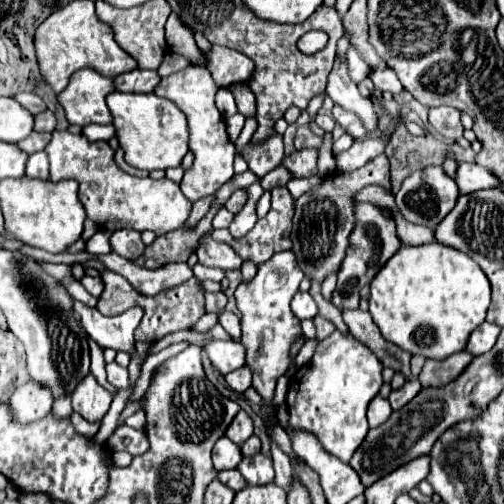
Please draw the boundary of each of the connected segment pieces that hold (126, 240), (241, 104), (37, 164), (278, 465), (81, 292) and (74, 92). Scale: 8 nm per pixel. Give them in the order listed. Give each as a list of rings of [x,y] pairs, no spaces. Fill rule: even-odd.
[[[130,229],[114,231],[110,245],[112,245],[114,253],[118,253],[120,257],[130,259],[130,261],[134,261],[134,257],[142,257],[142,249],[146,249],[146,245],[140,239],[140,233],[130,231]]]
[[[232,85],[230,91],[232,91],[234,97],[236,97],[238,111],[240,111],[244,117],[254,117],[254,115],[256,115],[256,99],[254,99],[254,93],[250,91],[250,87],[248,87],[248,85]]]
[[[44,151],[34,153],[34,155],[28,157],[26,175],[36,177],[36,179],[48,179],[48,157],[46,157]]]
[[[270,439],[270,443],[272,443],[272,447],[270,447],[270,451],[272,451],[272,461],[274,461],[274,469],[276,469],[276,479],[274,479],[274,483],[276,485],[280,485],[284,491],[288,491],[290,489],[290,483],[292,483],[292,479],[294,479],[294,475],[292,475],[292,465],[290,465],[290,457],[284,453],[284,451],[280,451],[280,447]]]
[[[71,276],[70,279],[71,280],[68,281],[69,283],[64,283],[70,295],[74,299],[86,304],[89,307],[96,307],[98,298],[92,296],[80,283],[80,281],[77,281],[73,276]]]
[[[80,69],[72,75],[58,99],[72,125],[84,127],[88,123],[112,123],[112,113],[106,105],[106,95],[112,91],[114,79],[102,77],[94,69]]]

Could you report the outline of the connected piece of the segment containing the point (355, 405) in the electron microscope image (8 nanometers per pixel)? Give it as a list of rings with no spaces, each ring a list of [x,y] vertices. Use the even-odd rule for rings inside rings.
[[[336,329],[320,341],[314,357],[290,377],[286,395],[290,429],[314,433],[330,455],[348,463],[368,433],[366,405],[370,405],[382,387],[382,369],[382,361],[362,341]]]

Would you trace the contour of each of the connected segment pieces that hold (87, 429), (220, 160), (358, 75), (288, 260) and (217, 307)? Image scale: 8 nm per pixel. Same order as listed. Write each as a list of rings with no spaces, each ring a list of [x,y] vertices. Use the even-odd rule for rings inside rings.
[[[72,413],[72,423],[74,423],[74,429],[76,429],[78,433],[88,435],[88,437],[96,435],[98,429],[100,429],[100,423],[90,423],[90,421],[86,421],[82,415],[78,415],[78,413]]]
[[[190,65],[184,71],[178,71],[170,77],[164,77],[156,87],[156,95],[174,101],[188,117],[190,127],[190,151],[194,153],[194,163],[184,171],[184,179],[180,183],[182,193],[194,203],[202,197],[214,195],[226,181],[234,175],[234,145],[226,131],[226,121],[214,105],[214,95],[218,87],[214,85],[210,71],[204,67]]]
[[[350,47],[350,49],[348,49],[348,53],[346,53],[346,57],[348,57],[350,77],[352,77],[352,81],[354,81],[354,83],[360,83],[362,79],[366,79],[366,77],[368,77],[368,73],[370,73],[370,67],[362,61],[362,57],[360,57],[358,49]]]
[[[280,251],[262,265],[258,265],[258,273],[252,281],[242,281],[236,291],[236,305],[242,313],[242,343],[248,349],[248,367],[254,373],[254,389],[260,393],[262,403],[266,407],[272,405],[274,389],[278,377],[286,373],[290,367],[290,347],[298,337],[302,337],[300,319],[294,317],[290,309],[292,297],[298,293],[298,285],[304,279],[302,269],[298,267],[298,261],[292,251]]]
[[[220,291],[220,293],[206,293],[204,309],[206,309],[206,313],[222,313],[226,303],[228,303],[228,299],[226,299],[224,291]]]

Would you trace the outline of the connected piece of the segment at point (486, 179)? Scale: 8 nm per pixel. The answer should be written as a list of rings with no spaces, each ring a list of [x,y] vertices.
[[[460,163],[458,173],[456,173],[456,183],[458,183],[462,195],[500,187],[498,179],[488,169],[480,169],[480,165],[476,165],[476,163]]]

